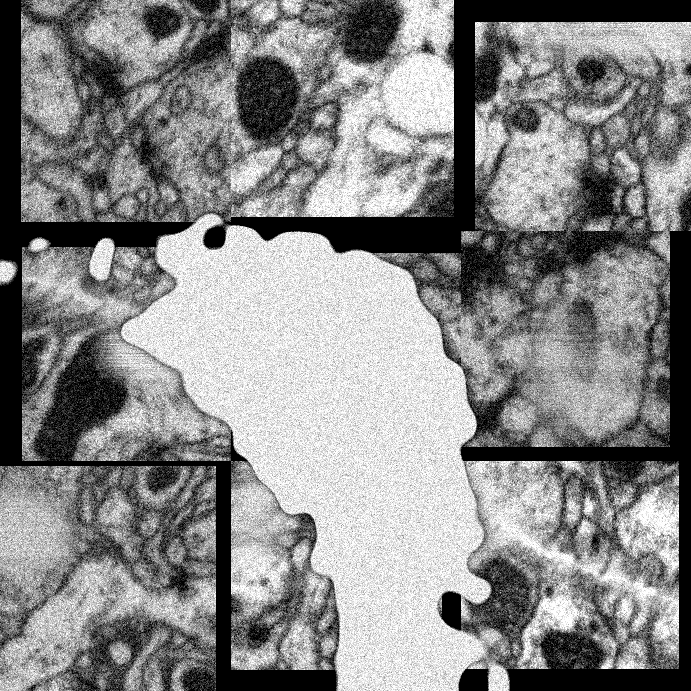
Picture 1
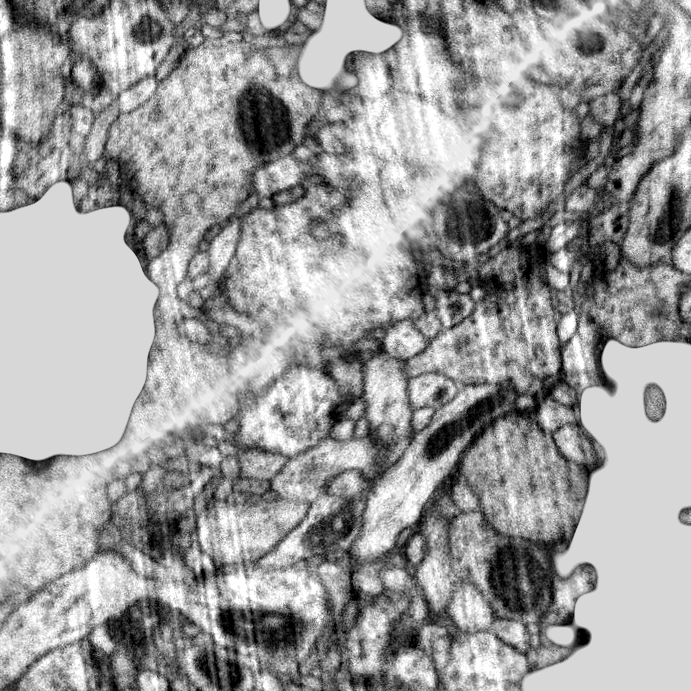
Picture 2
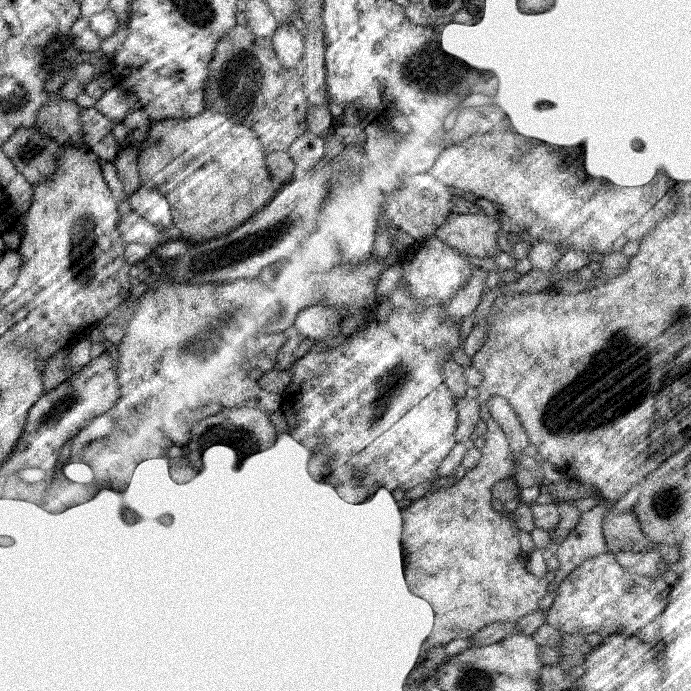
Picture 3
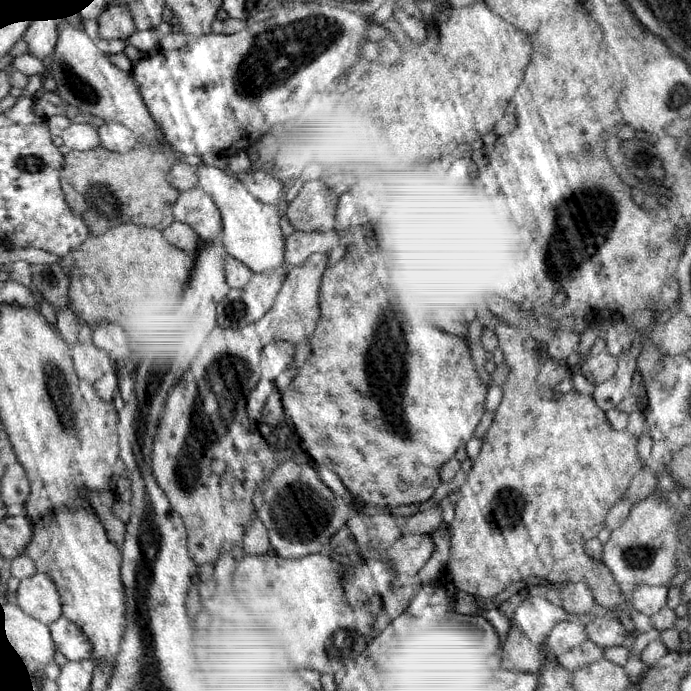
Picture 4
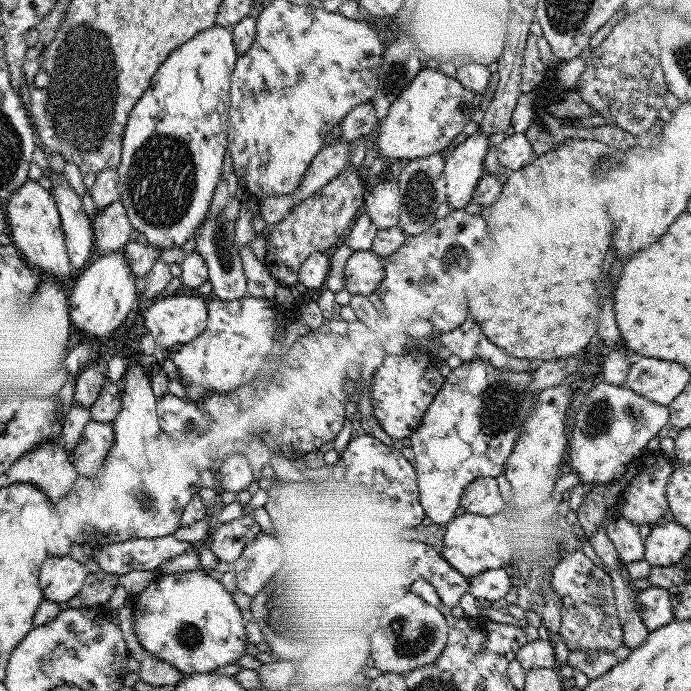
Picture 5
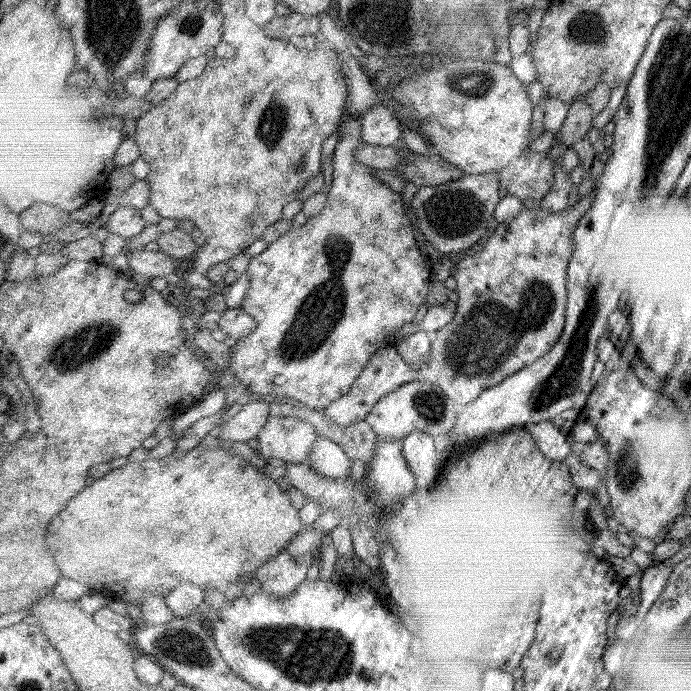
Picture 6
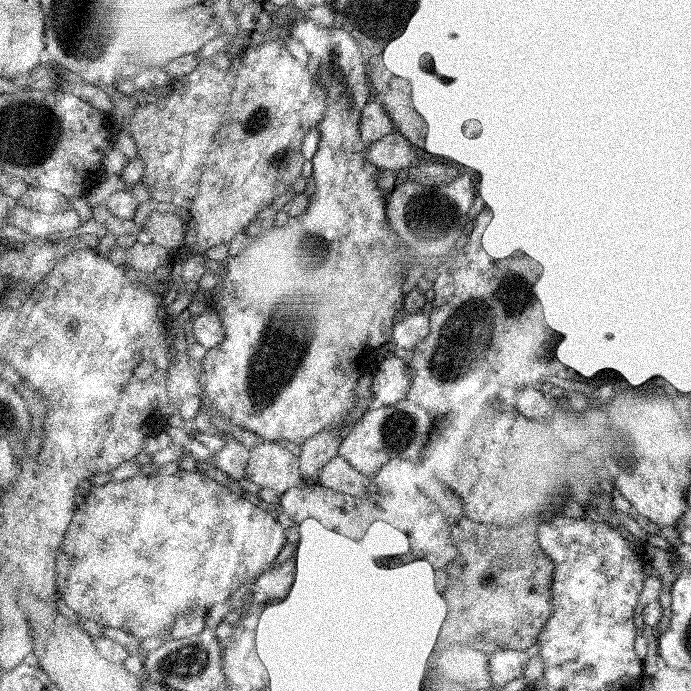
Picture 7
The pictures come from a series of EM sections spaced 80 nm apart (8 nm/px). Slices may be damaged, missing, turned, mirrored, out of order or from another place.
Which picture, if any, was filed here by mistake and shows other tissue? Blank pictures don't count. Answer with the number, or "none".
5

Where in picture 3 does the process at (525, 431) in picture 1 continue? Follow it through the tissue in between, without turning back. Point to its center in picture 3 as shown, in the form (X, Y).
(131, 226)

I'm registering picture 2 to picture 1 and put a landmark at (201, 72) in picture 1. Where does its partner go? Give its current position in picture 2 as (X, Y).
(174, 84)

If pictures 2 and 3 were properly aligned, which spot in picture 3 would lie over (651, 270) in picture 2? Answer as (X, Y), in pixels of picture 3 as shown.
(15, 359)

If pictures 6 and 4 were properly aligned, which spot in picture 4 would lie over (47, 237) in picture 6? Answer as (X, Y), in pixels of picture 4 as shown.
(662, 319)

